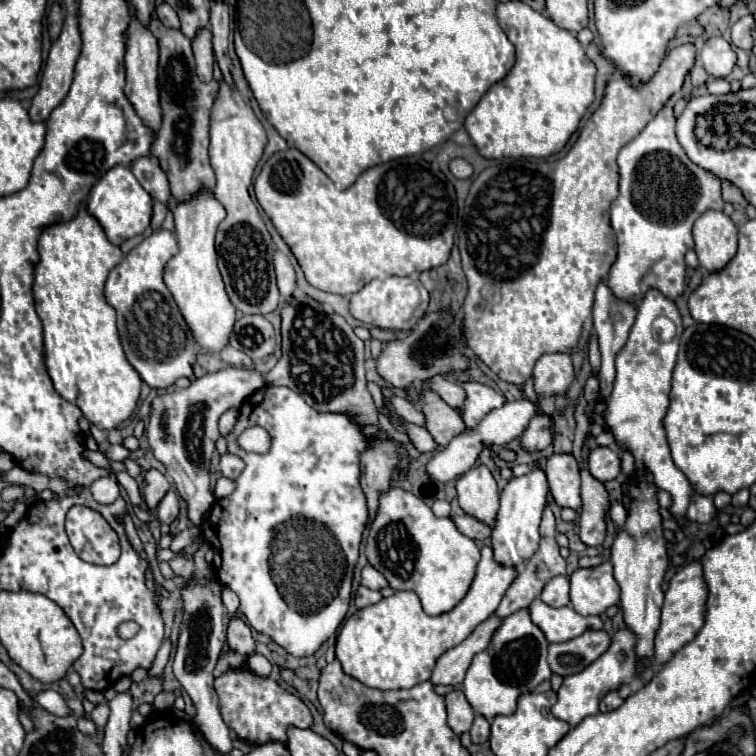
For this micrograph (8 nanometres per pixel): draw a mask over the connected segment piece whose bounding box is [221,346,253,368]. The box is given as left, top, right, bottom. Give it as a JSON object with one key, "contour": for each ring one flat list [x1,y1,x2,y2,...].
{"contour":[[225,348,221,352,221,358,227,360,231,366,239,366,239,368,253,368,253,360,247,356,247,354,241,354,241,352,235,352,229,348]]}

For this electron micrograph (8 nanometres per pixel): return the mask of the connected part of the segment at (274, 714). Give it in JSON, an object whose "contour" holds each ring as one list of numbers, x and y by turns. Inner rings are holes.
{"contour":[[247,668,229,670,215,678,215,692,221,702,221,712,225,724,237,734,239,740,249,744,267,744,267,742,281,742,287,744,287,730,289,728,311,728,313,716,307,704,285,690,279,682,271,678,261,678]]}

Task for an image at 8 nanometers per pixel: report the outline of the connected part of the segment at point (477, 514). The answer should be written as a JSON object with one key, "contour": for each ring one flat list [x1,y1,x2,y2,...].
{"contour":[[485,464,473,466,461,478,457,478,455,488,459,506,469,516,487,524,495,524,495,516,499,510,499,490]]}

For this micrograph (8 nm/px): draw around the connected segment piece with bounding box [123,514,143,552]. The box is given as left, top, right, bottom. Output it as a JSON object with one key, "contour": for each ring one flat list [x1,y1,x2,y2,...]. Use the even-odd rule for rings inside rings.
{"contour":[[129,514,125,516,123,522,125,524,125,532,127,532,127,536,129,536,131,544,135,546,135,550,137,550,137,552,141,552,141,550,143,550,143,544,141,544,141,540,139,540,139,536,137,536,137,530,135,530,135,526,133,526,133,522,131,522]]}

